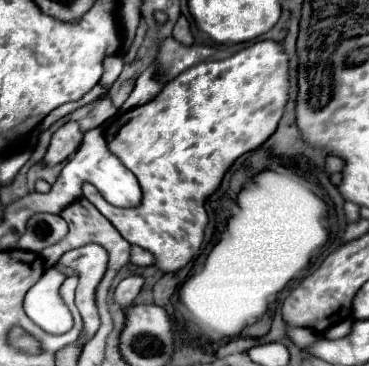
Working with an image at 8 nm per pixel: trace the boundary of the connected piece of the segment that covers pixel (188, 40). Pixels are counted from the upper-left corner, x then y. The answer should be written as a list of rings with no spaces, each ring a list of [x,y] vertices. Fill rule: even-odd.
[[[180,16],[180,18],[178,18],[178,22],[176,22],[176,26],[174,26],[172,36],[174,36],[178,42],[184,42],[184,46],[190,46],[190,44],[194,42],[194,38],[192,38],[192,34],[190,34],[188,20],[186,20],[184,16]]]

